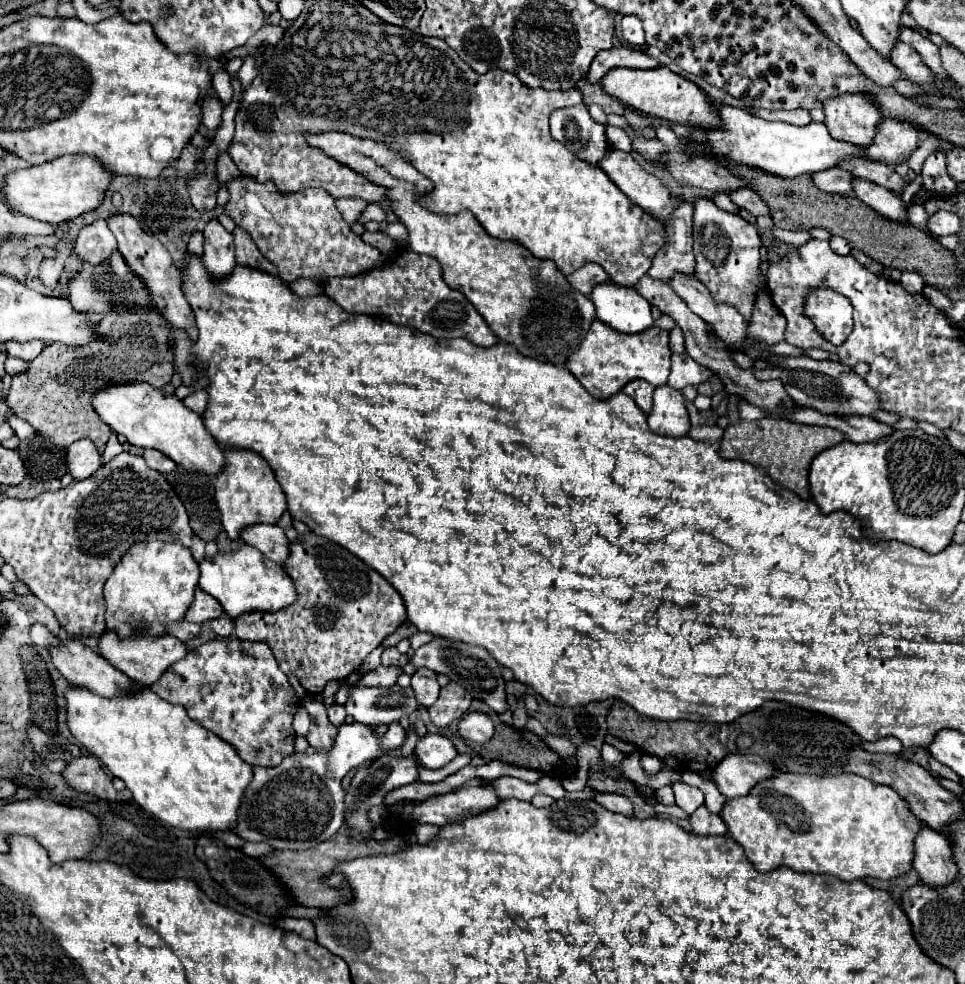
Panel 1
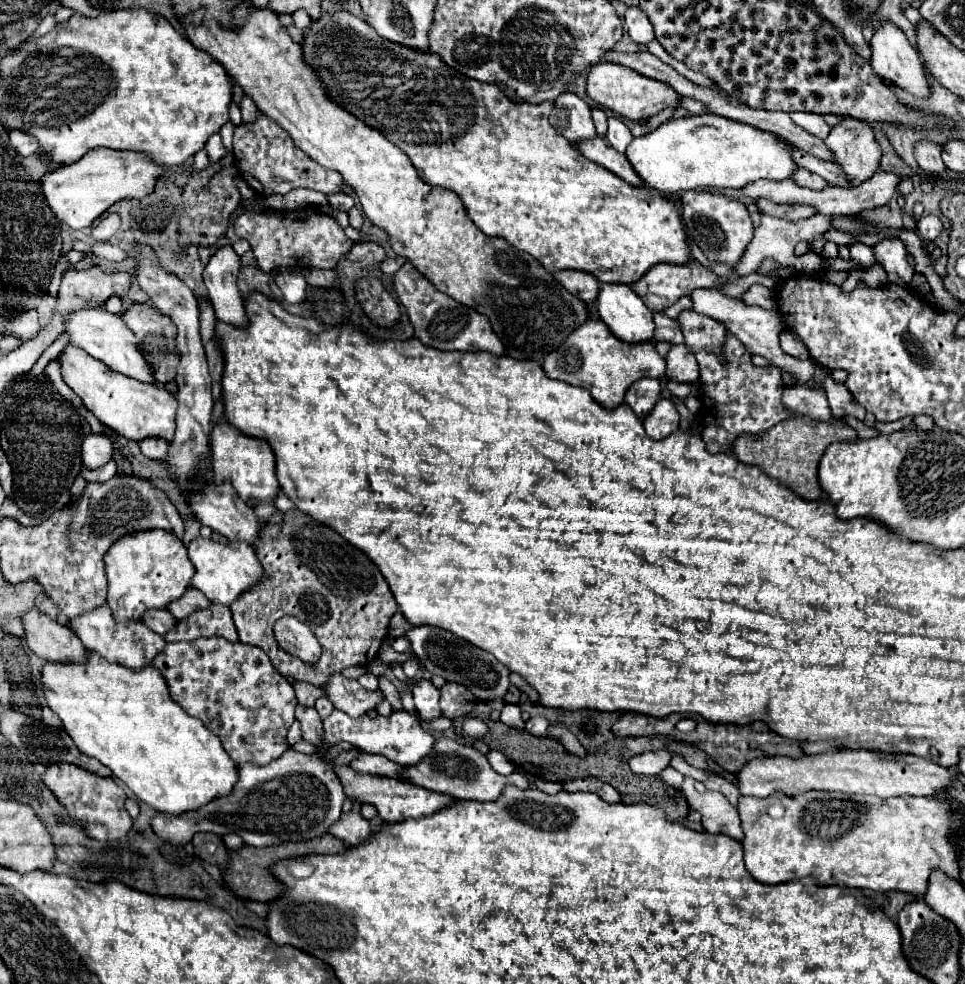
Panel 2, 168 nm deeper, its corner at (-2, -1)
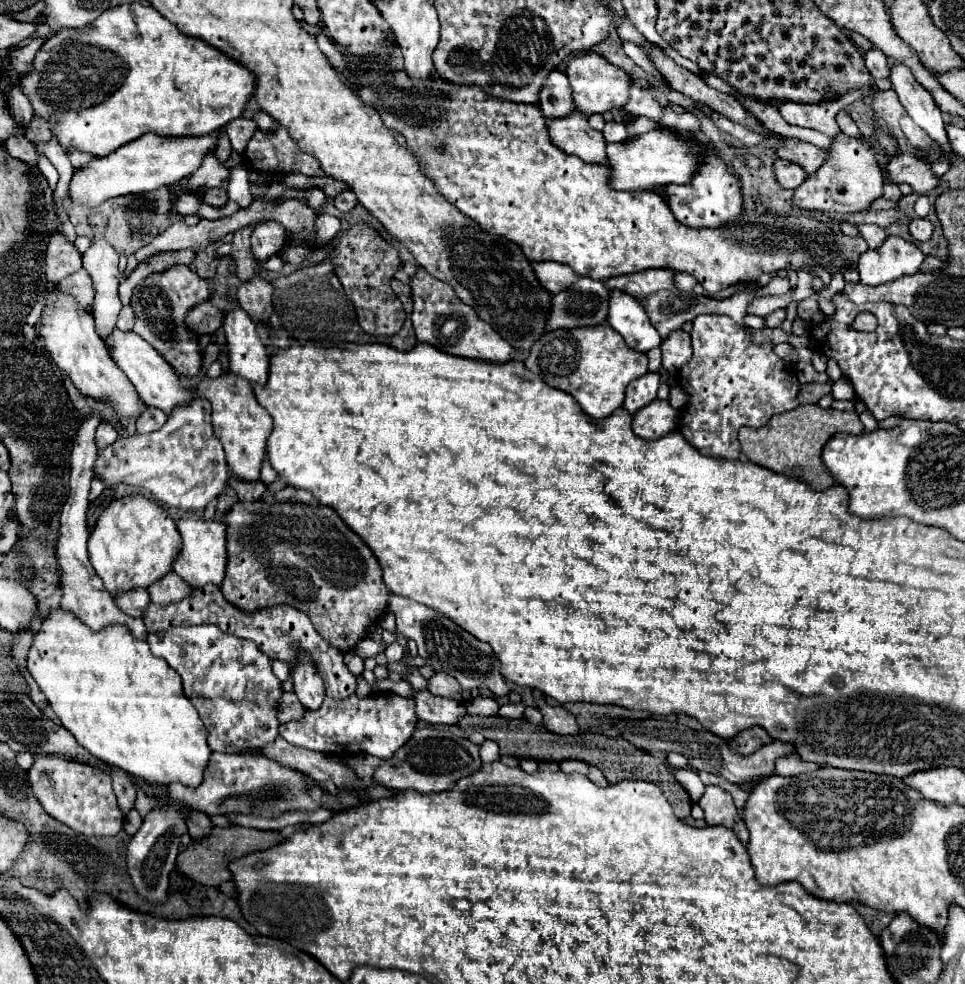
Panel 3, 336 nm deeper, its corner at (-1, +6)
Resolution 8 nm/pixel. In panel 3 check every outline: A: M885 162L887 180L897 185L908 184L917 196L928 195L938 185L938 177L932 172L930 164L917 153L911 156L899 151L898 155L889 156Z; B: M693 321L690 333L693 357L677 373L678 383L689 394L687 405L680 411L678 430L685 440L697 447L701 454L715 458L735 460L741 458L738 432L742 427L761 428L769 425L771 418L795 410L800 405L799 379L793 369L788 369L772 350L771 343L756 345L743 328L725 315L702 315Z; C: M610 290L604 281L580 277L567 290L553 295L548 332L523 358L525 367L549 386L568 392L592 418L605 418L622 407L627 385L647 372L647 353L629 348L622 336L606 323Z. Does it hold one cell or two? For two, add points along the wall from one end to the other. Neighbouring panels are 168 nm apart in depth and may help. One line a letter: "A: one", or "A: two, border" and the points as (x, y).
A: one
B: one
C: two, border (605, 323), (601, 322), (596, 325), (569, 328), (557, 327), (554, 330), (548, 331)

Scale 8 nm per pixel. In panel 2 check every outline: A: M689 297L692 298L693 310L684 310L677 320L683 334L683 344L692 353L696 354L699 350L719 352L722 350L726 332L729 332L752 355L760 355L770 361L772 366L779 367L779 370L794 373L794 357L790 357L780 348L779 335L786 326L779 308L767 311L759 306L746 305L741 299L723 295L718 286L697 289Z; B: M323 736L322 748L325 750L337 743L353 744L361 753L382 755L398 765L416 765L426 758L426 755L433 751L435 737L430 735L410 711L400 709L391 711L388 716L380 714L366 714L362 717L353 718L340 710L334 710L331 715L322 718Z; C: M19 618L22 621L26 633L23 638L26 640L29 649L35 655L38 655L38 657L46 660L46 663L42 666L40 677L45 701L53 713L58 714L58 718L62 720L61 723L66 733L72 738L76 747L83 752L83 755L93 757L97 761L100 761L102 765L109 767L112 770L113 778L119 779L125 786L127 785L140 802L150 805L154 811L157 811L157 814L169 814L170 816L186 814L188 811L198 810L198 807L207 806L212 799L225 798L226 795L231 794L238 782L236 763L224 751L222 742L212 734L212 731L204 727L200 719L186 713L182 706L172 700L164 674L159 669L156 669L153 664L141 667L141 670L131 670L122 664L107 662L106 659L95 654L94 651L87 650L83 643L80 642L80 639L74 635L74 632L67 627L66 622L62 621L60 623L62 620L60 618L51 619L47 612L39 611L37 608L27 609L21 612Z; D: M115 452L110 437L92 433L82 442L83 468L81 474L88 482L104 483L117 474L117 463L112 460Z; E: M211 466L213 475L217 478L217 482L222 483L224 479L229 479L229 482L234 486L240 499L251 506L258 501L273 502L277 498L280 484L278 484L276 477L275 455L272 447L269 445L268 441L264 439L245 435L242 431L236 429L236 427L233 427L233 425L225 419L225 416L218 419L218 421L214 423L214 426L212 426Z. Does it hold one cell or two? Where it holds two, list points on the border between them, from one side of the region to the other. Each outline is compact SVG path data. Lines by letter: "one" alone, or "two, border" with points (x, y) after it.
A: two, border (692, 310), (706, 314), (711, 318), (716, 318), (727, 331)
B: one
C: two, border (87, 650), (84, 658), (80, 661), (46, 661)
D: two, border (111, 460), (94, 469), (84, 467)
E: one

